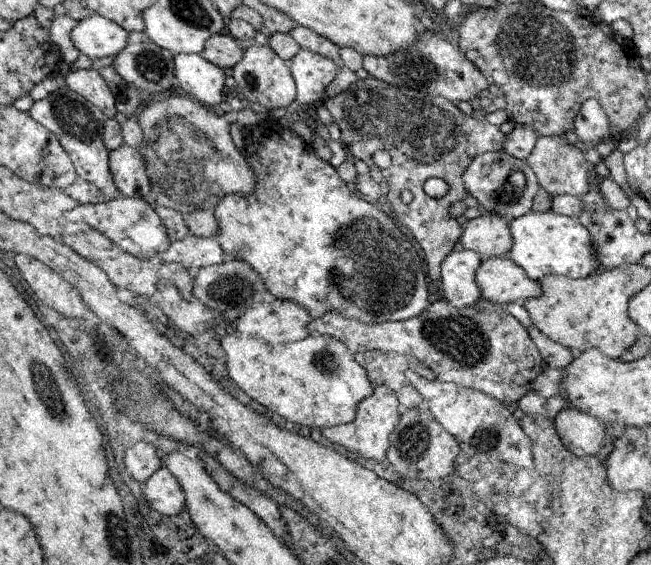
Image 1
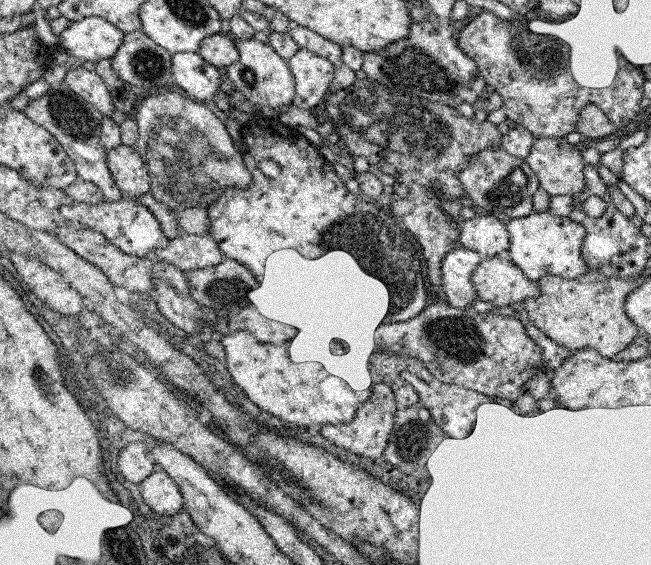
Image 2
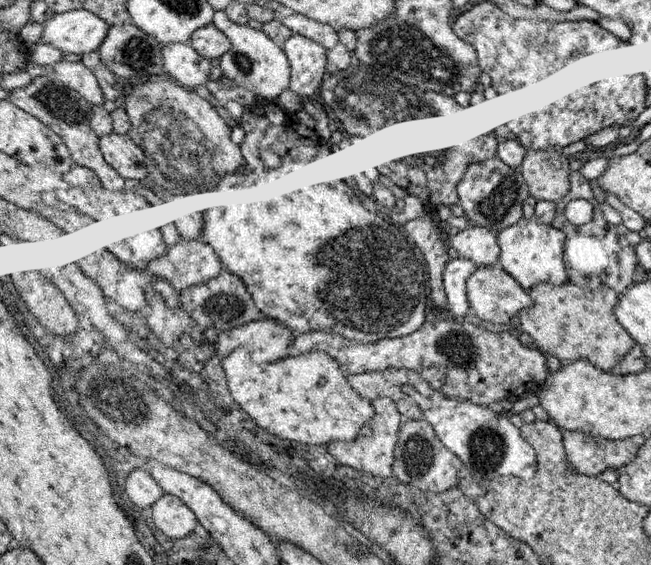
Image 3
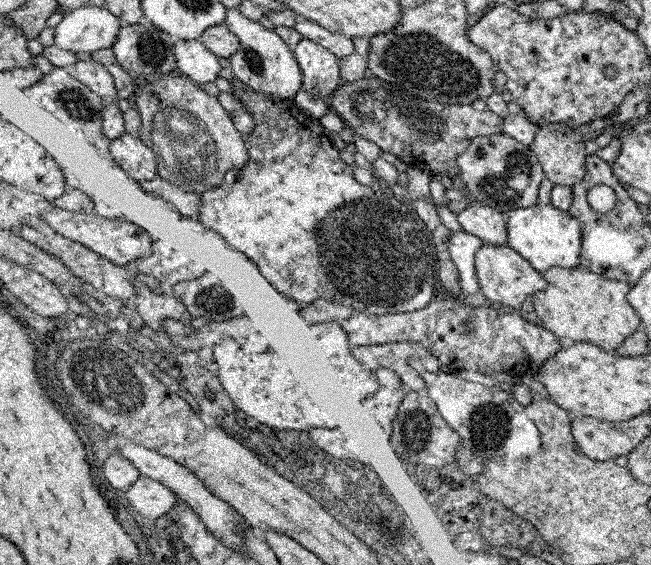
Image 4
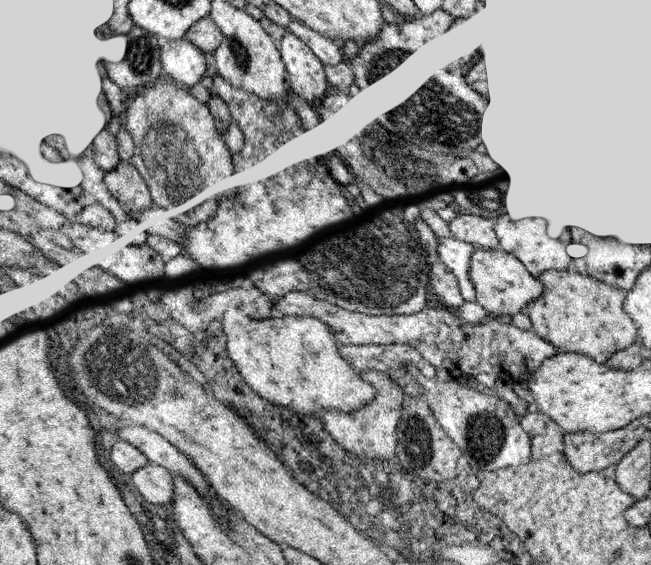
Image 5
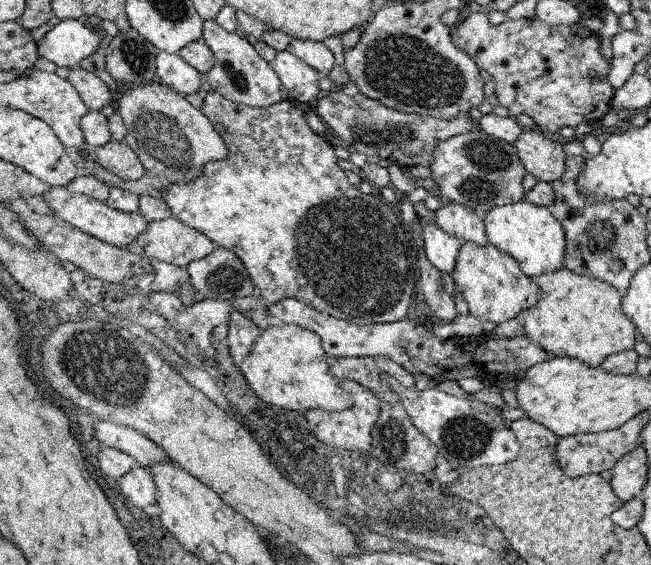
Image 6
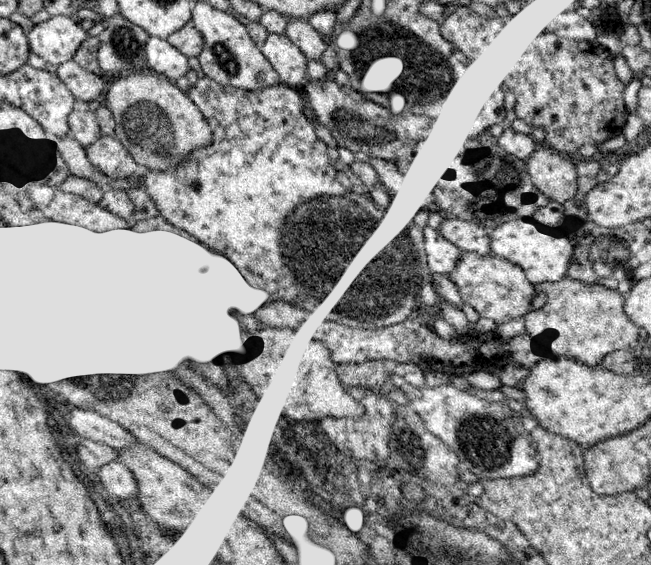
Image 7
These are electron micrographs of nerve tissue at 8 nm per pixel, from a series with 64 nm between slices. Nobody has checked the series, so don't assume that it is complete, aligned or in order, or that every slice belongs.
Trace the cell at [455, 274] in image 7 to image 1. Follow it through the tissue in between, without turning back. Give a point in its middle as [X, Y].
[503, 282]

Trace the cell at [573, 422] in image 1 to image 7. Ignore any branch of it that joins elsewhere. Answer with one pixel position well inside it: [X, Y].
[625, 464]

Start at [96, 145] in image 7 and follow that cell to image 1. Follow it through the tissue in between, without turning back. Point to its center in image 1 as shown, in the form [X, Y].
[127, 165]

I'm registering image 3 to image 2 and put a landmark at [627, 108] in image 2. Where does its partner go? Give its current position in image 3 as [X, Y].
[627, 122]

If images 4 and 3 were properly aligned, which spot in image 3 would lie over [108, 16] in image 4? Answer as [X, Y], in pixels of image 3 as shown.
[88, 18]

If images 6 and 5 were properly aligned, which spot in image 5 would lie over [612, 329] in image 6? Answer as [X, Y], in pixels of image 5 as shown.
[612, 327]

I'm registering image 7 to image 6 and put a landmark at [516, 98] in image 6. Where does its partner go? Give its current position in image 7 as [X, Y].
[533, 113]

